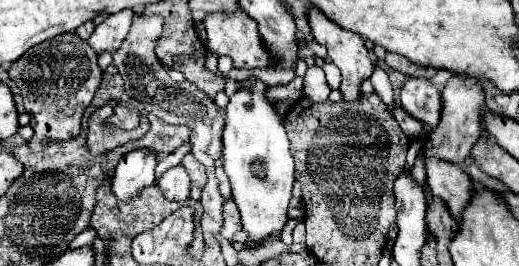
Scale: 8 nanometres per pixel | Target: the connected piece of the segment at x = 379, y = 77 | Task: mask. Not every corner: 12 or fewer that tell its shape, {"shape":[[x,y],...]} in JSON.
{"shape":[[375,65],[371,83],[385,105],[393,107],[393,87],[383,67]]}

